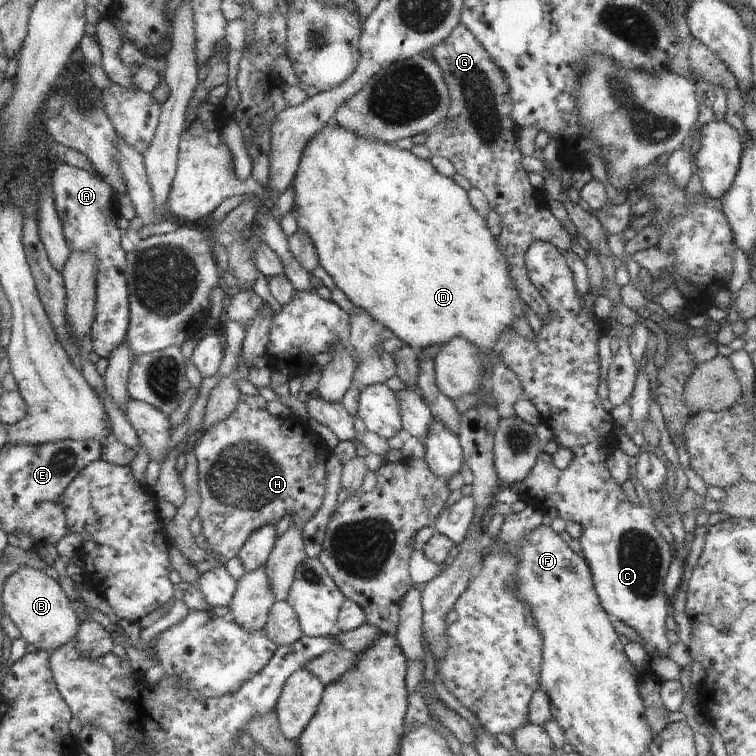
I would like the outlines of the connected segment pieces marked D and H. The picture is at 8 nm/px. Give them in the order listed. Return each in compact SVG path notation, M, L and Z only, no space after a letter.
M332 121L325 126L321 134L317 134L309 142L292 188L295 195L291 214L297 222L297 228L311 236L311 242L320 258L320 266L332 277L336 286L354 306L369 312L376 321L388 327L403 342L403 345L411 346L413 349L429 348L435 344L442 346L453 339L465 338L473 342L473 345L480 347L483 353L495 353L497 340L500 340L501 336L511 329L511 324L517 316L523 316L525 306L521 302L519 290L513 284L507 258L497 246L497 237L491 234L487 220L471 206L467 191L463 190L451 177L439 174L429 160L421 160L410 150L399 149L389 142L381 142L375 136L367 136L367 138L359 136L353 130L347 130L341 124Z
M243 394L237 410L223 420L223 422L219 422L215 428L209 428L209 430L203 434L203 438L199 439L194 448L194 452L198 462L200 478L199 492L201 492L202 504L200 505L198 516L202 521L203 534L211 552L218 553L227 561L233 560L238 556L239 551L255 530L259 530L259 528L263 528L263 526L267 526L267 524L277 524L286 514L291 516L291 525L299 524L299 526L305 526L305 524L323 508L323 504L325 504L325 496L327 496L327 458L331 456L332 449L329 448L317 432L311 428L308 419L297 416L294 413L292 413L291 417L287 418L277 418L277 416L273 416L273 414L267 410L267 401L259 394L255 396Z

